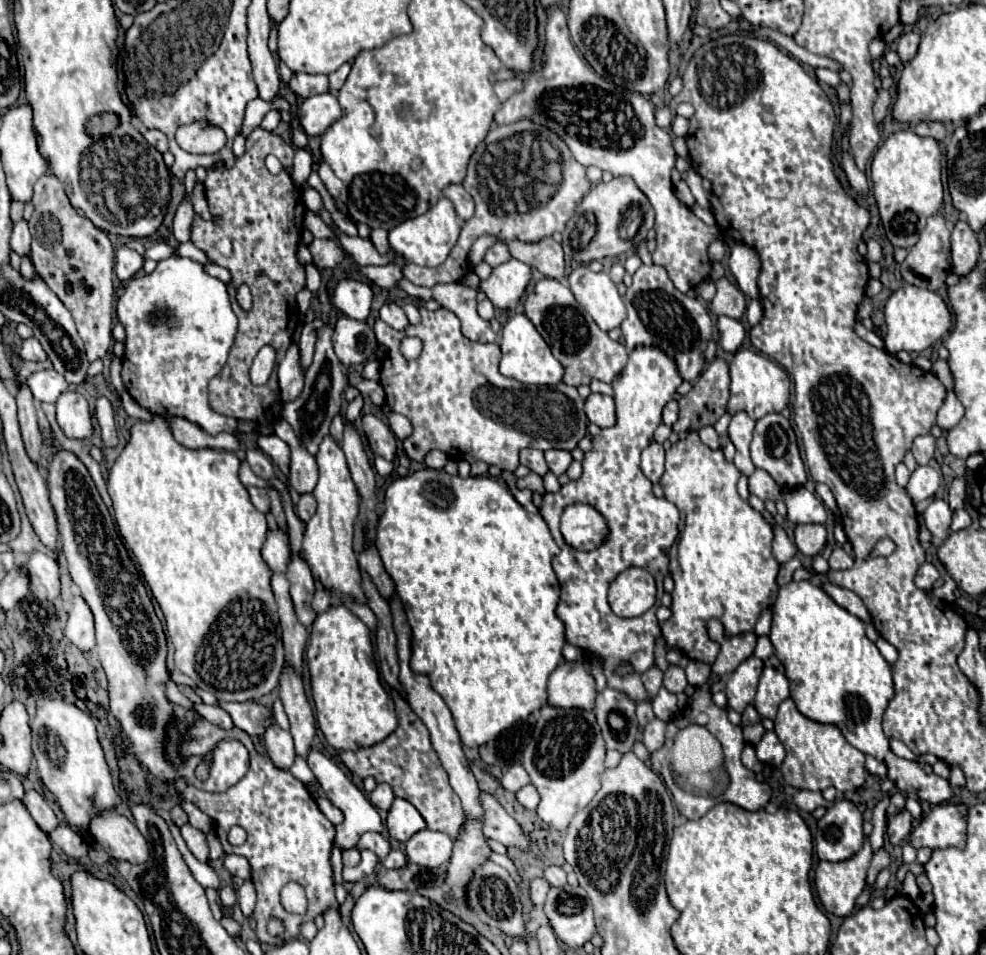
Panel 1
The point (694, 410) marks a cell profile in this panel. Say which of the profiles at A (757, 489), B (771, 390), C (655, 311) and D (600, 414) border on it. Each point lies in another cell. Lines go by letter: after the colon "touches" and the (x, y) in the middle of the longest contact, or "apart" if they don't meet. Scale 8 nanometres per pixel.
A: apart
B: touches (729, 384)
C: touches (700, 373)
D: apart

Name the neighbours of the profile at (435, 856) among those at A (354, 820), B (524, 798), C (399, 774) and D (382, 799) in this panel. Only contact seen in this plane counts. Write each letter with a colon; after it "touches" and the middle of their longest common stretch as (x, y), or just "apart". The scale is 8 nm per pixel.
A: apart
B: apart
C: touches (441, 831)
D: apart

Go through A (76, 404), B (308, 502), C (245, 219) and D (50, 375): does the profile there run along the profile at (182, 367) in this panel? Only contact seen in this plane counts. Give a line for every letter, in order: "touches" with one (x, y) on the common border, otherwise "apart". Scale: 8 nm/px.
A: apart
B: apart
C: touches (226, 359)
D: apart

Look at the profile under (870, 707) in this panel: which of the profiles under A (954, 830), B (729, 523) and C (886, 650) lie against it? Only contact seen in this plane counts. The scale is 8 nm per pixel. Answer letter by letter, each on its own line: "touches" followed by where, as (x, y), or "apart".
A: touches (940, 803)
B: touches (776, 596)
C: touches (881, 655)

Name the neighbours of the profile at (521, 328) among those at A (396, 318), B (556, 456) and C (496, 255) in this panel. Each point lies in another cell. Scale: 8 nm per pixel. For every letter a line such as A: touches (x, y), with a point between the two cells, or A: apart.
A: apart
B: apart
C: apart

